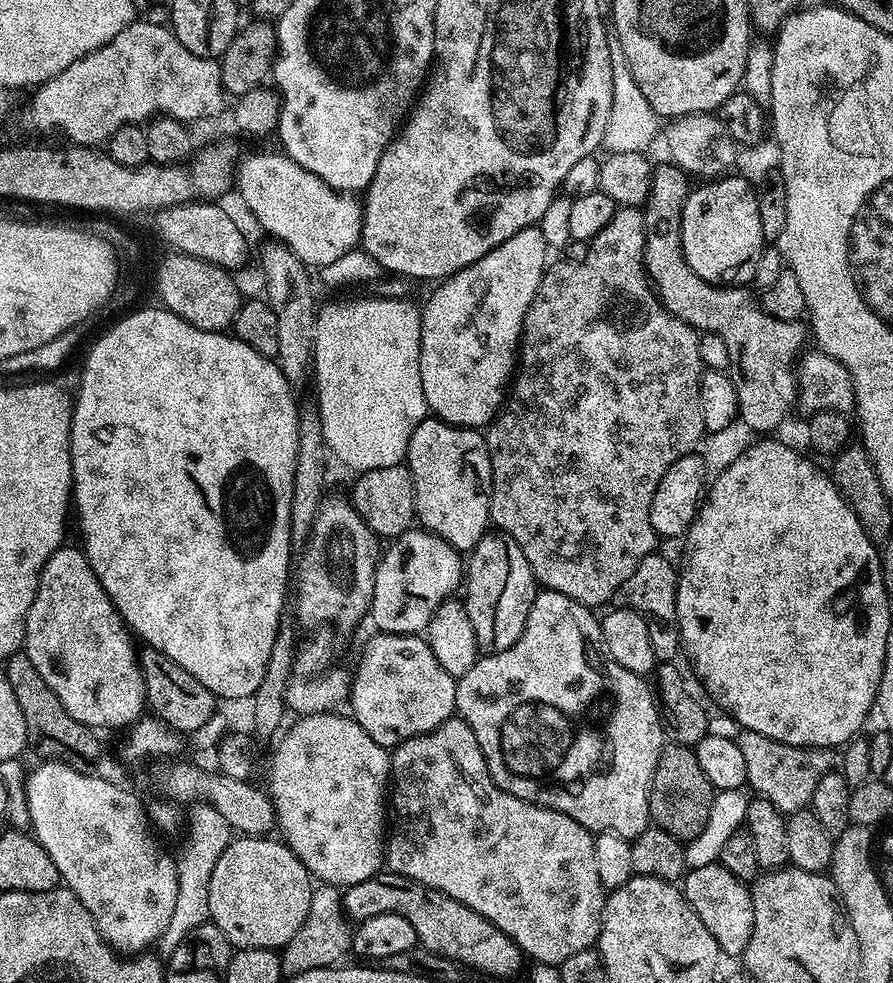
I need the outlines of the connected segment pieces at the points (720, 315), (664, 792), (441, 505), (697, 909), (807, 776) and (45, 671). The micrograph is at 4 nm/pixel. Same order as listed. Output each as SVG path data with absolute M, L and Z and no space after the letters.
M665 162L665 164L657 163L652 170L652 182L650 184L650 194L648 195L648 201L642 206L644 214L644 270L650 281L651 287L654 289L656 297L660 299L660 304L670 314L674 314L682 322L686 322L690 327L696 329L697 332L703 334L705 332L713 332L718 334L718 338L722 338L722 342L726 342L726 350L730 350L730 358L732 359L731 367L737 368L740 371L740 376L734 379L734 390L738 394L738 420L742 425L745 424L752 432L760 432L756 434L772 434L776 427L783 422L788 416L788 411L794 408L794 405L798 400L798 389L796 386L796 374L798 371L798 361L805 351L806 345L804 345L804 339L809 339L810 332L807 327L803 328L803 323L800 320L779 320L774 318L768 312L765 312L761 301L756 300L747 291L749 290L744 286L725 286L722 284L711 284L706 282L702 278L698 278L698 274L694 274L694 270L690 270L690 266L686 262L684 257L684 251L682 250L682 210L684 209L684 203L688 197L690 191L690 177L688 173L683 172L681 168L677 168L675 164L671 162Z
M665 743L660 751L658 766L654 766L654 778L650 782L648 814L655 827L666 830L675 840L687 842L702 834L706 818L710 818L710 806L714 789L710 778L702 774L695 751L687 744Z
M425 418L410 434L406 466L412 475L416 495L416 520L427 531L454 546L461 554L471 553L474 545L490 528L488 507L492 493L492 467L488 453L488 441L483 431L474 428L459 428L444 420Z
M717 862L710 866L688 868L682 877L682 891L694 914L702 918L702 926L714 934L714 942L718 942L721 953L725 957L743 957L754 930L754 902L749 885L734 878L730 870Z
M747 730L741 731L736 741L746 762L747 787L753 788L759 799L769 800L785 814L807 809L812 803L814 786L818 786L821 778L834 768L833 753L826 748L800 748Z
M61 546L42 570L38 594L34 594L34 602L26 614L22 651L28 655L30 662L34 662L34 670L42 674L42 682L46 682L46 686L58 694L58 702L66 706L66 714L70 714L70 718L93 730L104 727L124 730L146 712L138 648L132 645L133 633L126 627L112 599L98 582L83 551L79 547L68 547Z

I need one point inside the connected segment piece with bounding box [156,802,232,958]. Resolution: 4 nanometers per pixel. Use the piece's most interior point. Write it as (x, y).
(209, 832)

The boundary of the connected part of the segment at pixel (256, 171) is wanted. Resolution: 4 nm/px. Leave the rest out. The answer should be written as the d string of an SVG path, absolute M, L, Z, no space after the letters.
M260 152L239 161L234 172L234 188L240 191L248 212L269 232L273 241L285 244L303 264L321 269L330 262L352 251L360 244L360 231L364 221L364 209L355 195L339 192L330 187L322 178L310 174L295 164L288 156L272 152Z

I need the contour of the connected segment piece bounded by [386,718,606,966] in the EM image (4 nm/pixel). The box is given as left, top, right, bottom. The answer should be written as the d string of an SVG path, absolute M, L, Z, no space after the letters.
M453 718L442 722L434 730L422 736L402 742L390 752L390 808L396 811L396 817L391 817L390 831L386 836L386 868L389 872L397 872L399 876L410 878L427 888L438 890L477 912L482 918L489 920L494 926L511 938L520 948L525 957L537 960L540 964L559 966L566 962L578 950L593 947L600 939L600 923L604 913L606 890L602 886L602 878L598 878L598 869L594 863L594 836L588 829L572 816L562 814L558 810L543 808L537 804L526 802L522 798L514 798L514 794L506 794L490 778L490 770L486 766L486 758L478 746L478 738L474 738L474 730L465 720Z

